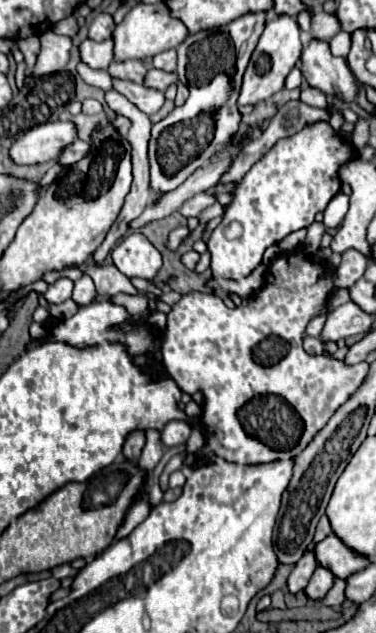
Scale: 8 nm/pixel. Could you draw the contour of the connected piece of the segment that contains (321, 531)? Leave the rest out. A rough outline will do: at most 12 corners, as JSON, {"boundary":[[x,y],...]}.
{"boundary":[[326,515],[320,518],[313,542],[305,553],[313,550],[316,543],[332,533],[329,519]]}

